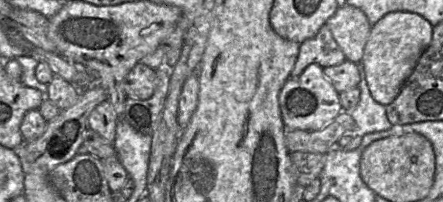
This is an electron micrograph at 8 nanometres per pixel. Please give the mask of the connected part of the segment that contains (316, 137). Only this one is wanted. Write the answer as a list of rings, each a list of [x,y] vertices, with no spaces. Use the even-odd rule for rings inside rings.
[[[341,112],[320,130],[286,130],[285,145],[289,152],[328,154],[336,147],[342,135],[355,129],[356,124],[351,114]]]

